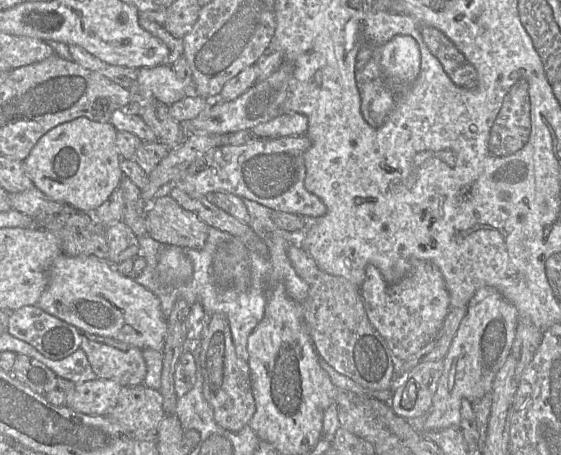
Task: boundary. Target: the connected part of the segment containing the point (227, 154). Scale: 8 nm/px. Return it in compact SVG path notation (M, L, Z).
M306 134L251 141L213 148L198 158L175 183L192 197L227 192L255 201L271 210L292 213L308 220L323 216L325 204L305 188L304 154L311 146Z

